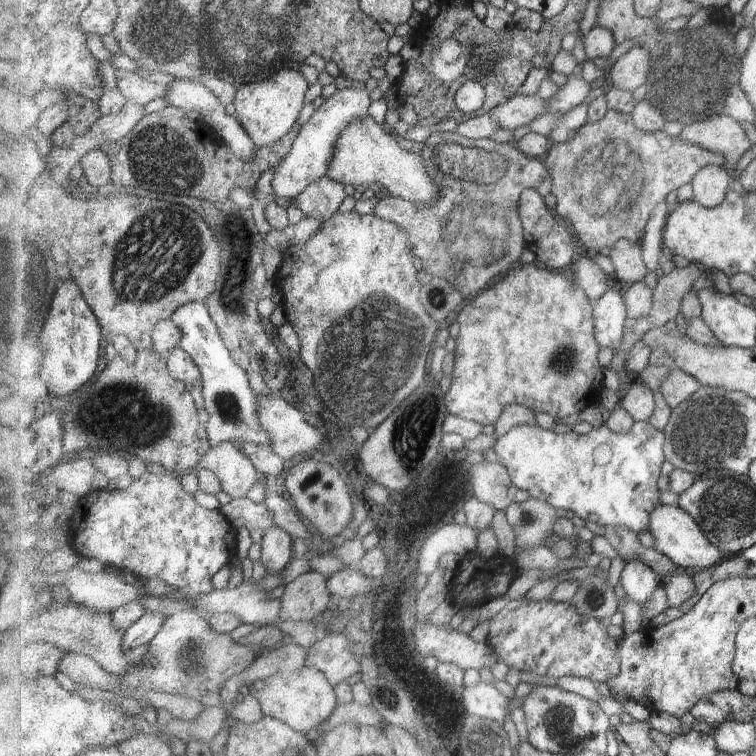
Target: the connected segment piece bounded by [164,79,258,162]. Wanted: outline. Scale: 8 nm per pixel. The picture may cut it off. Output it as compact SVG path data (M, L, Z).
M175 79L167 87L167 93L164 96L165 102L168 106L175 106L179 110L185 110L185 112L199 112L203 120L215 130L215 132L221 137L225 145L228 145L232 150L243 160L251 162L255 158L255 148L258 146L253 142L253 138L249 136L249 133L237 117L229 115L225 104L215 96L202 82L186 81L185 79Z

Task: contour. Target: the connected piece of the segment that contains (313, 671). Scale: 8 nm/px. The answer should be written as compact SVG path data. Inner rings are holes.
M305 666L293 673L279 673L253 682L249 690L253 697L260 703L264 716L277 718L292 726L297 732L309 732L321 726L337 708L337 694L333 688L333 681L326 673L316 667Z

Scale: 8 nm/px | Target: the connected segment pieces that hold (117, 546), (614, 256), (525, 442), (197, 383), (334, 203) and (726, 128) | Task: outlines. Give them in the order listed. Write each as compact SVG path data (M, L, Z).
M144 472L140 477L133 480L132 485L124 490L93 490L87 496L81 497L78 501L77 507L74 510L71 520L68 522L68 535L73 540L73 548L82 556L86 558L95 558L99 560L103 566L116 566L119 570L132 572L135 578L140 581L153 580L150 578L157 578L163 580L169 587L175 588L182 593L183 597L187 599L201 596L201 594L209 594L213 592L213 576L227 564L232 565L236 556L237 548L237 528L229 522L229 519L220 511L220 509L209 510L200 506L195 501L195 496L185 492L183 482L180 476L176 474L162 476L161 474L150 474Z
M621 239L611 246L608 257L614 265L613 278L623 287L645 280L649 270L641 243Z
M645 421L635 422L633 424L632 430L625 433L613 432L605 423L598 428L594 428L591 432L587 434L580 435L572 430L565 433L556 434L553 428L545 429L541 426L535 424L523 424L523 426L515 426L511 428L505 436L496 437L496 442L494 445L495 452L497 453L497 458L503 466L507 467L509 474L511 474L511 480L513 484L518 489L526 490L530 493L530 496L536 498L537 500L543 500L547 504L552 504L557 510L569 510L573 512L576 516L582 518L584 521L596 522L597 525L603 526L627 526L635 532L643 532L643 530L648 530L651 526L651 512L661 506L661 492L659 492L659 478L661 478L661 466L665 462L665 442L667 440L665 431L657 430L655 426L649 424Z
M181 346L175 347L166 357L169 372L191 388L191 396L197 409L203 409L203 384L201 384L201 369L191 358L191 355Z
M326 175L321 180L309 184L294 201L295 206L300 208L307 217L325 221L340 210L345 198L347 198L345 185Z
M726 114L691 119L679 135L685 142L693 142L701 148L723 154L729 166L735 166L753 146L740 122L735 122L733 117Z

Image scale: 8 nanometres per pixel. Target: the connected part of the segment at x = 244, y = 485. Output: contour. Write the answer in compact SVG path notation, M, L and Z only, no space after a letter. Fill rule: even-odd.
M232 442L211 446L197 469L210 470L221 484L221 490L232 498L247 499L247 494L260 480L261 473L252 459Z

